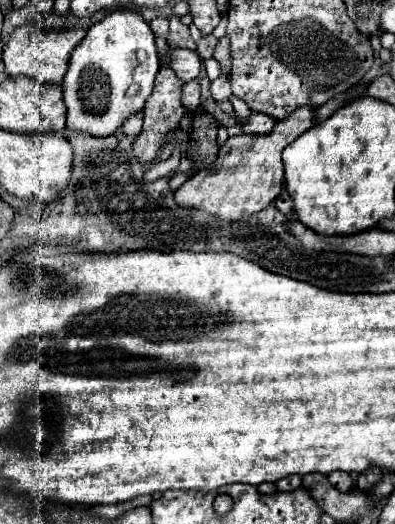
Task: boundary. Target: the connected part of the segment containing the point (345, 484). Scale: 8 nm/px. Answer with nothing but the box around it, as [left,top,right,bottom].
[328,472,352,492]

